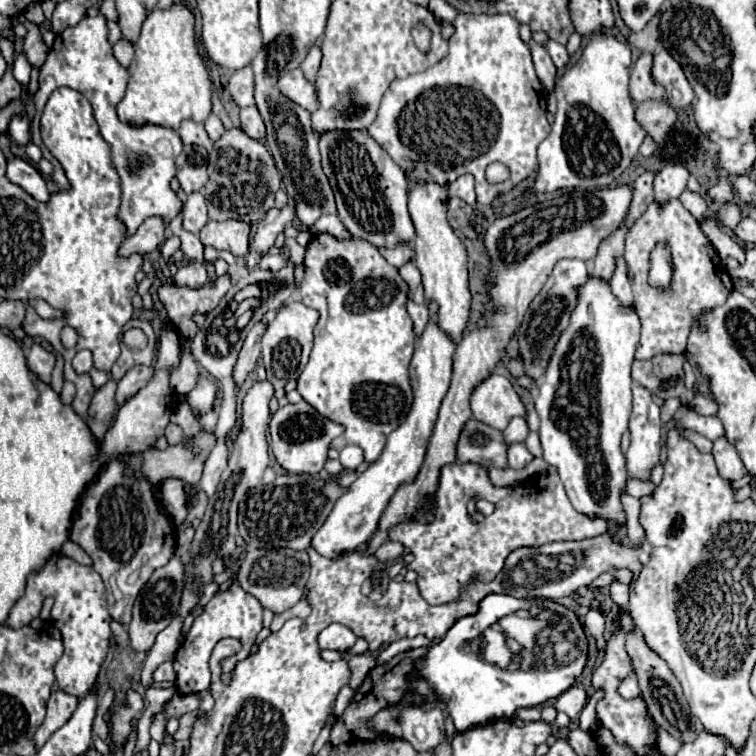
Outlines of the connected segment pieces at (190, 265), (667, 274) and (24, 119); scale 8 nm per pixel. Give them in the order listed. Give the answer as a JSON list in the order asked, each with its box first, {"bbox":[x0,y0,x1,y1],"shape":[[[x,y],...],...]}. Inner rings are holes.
[{"bbox":[174,259,208,287],"shape":[[[188,259],[186,265],[178,267],[178,273],[174,277],[176,285],[190,285],[190,287],[198,287],[202,283],[206,283],[208,273],[206,273],[206,263],[198,261],[198,259]]]},{"bbox":[650,245,672,287],"shape":[[[658,245],[652,251],[652,267],[650,267],[650,285],[666,287],[672,279],[672,271],[668,265],[668,249],[666,245]]]},{"bbox":[8,113,30,145],"shape":[[[20,113],[14,115],[8,131],[16,143],[26,145],[30,141],[30,119],[28,119],[28,115],[20,115]]]}]

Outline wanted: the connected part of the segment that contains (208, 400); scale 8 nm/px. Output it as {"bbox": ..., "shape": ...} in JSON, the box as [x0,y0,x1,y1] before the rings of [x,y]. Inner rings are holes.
{"bbox":[188,373,216,413],"shape":[[[204,373],[200,383],[188,393],[188,403],[192,411],[206,413],[214,407],[214,401],[216,401],[216,383]]]}

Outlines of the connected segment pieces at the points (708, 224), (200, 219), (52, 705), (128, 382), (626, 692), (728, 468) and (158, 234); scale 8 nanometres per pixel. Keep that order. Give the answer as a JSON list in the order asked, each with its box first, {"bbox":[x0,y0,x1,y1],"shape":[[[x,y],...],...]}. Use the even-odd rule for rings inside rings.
[{"bbox":[700,219,744,263],"shape":[[[702,219],[700,221],[700,227],[702,231],[706,233],[706,237],[710,239],[710,243],[714,245],[714,249],[718,251],[720,259],[726,259],[726,257],[734,257],[738,259],[740,263],[744,263],[744,251],[740,249],[740,245],[724,231],[720,231],[714,223],[714,219]]]},{"bbox":[182,193,208,233],"shape":[[[190,193],[182,205],[182,227],[190,233],[198,233],[208,221],[206,203],[200,193]]]},{"bbox":[34,689,78,747],"shape":[[[60,689],[52,691],[52,695],[48,699],[46,719],[44,719],[44,723],[38,727],[38,731],[34,735],[36,747],[42,747],[50,739],[50,735],[70,719],[76,705],[78,705],[78,699],[74,695],[68,695],[66,691],[60,691]]]},{"bbox":[116,365,152,405],"shape":[[[136,365],[132,367],[120,381],[118,381],[118,389],[116,389],[116,403],[122,405],[126,401],[126,397],[134,395],[138,389],[142,389],[144,385],[148,385],[148,381],[152,379],[152,365]]]},{"bbox":[618,673,640,699],"shape":[[[632,673],[630,677],[626,677],[626,679],[620,683],[620,687],[618,687],[618,693],[620,693],[622,697],[626,697],[626,699],[632,699],[632,697],[640,695],[640,689],[638,689],[636,675],[634,675],[634,673]]]},{"bbox":[712,439,748,481],"shape":[[[716,439],[714,441],[712,455],[714,455],[716,467],[718,467],[718,471],[724,479],[736,481],[736,479],[740,479],[748,473],[740,455],[738,455],[738,451],[736,451],[736,447],[730,445],[726,439]]]},{"bbox":[118,217,166,257],"shape":[[[150,217],[136,229],[134,235],[124,239],[118,255],[120,257],[128,257],[128,255],[134,255],[134,253],[148,255],[148,253],[156,251],[164,241],[166,241],[166,229],[164,229],[162,219]]]}]

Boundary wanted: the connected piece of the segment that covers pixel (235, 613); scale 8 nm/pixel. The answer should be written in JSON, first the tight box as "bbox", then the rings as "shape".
{"bbox":[174,581,262,695],"shape":[[[236,581],[218,597],[214,597],[200,617],[194,619],[190,631],[186,633],[180,649],[174,655],[174,669],[178,673],[176,679],[176,689],[184,695],[190,693],[200,693],[210,687],[210,669],[208,669],[208,659],[214,649],[214,645],[224,639],[224,637],[236,637],[242,641],[242,645],[250,651],[254,645],[258,633],[262,631],[262,605],[256,597],[248,595]]]}

